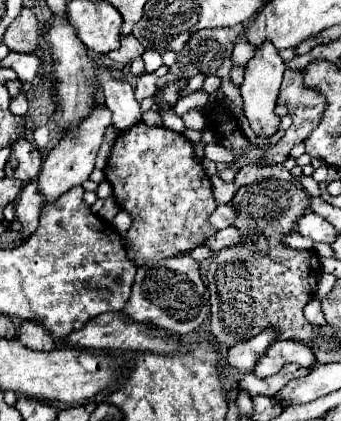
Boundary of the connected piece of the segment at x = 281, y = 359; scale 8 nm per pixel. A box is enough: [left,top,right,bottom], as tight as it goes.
[254,341,318,377]

